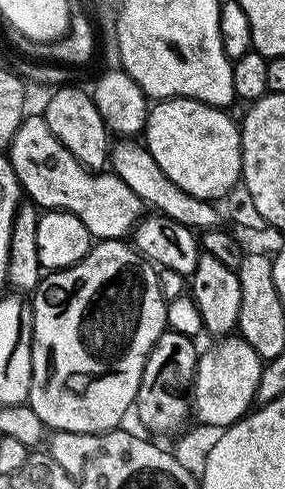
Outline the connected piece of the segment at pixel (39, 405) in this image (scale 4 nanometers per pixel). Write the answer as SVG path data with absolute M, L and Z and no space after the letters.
M128 240L97 241L79 263L46 272L31 294L33 370L27 404L53 431L102 433L118 428L134 408L151 347L166 332L167 302L159 291L158 270Z

